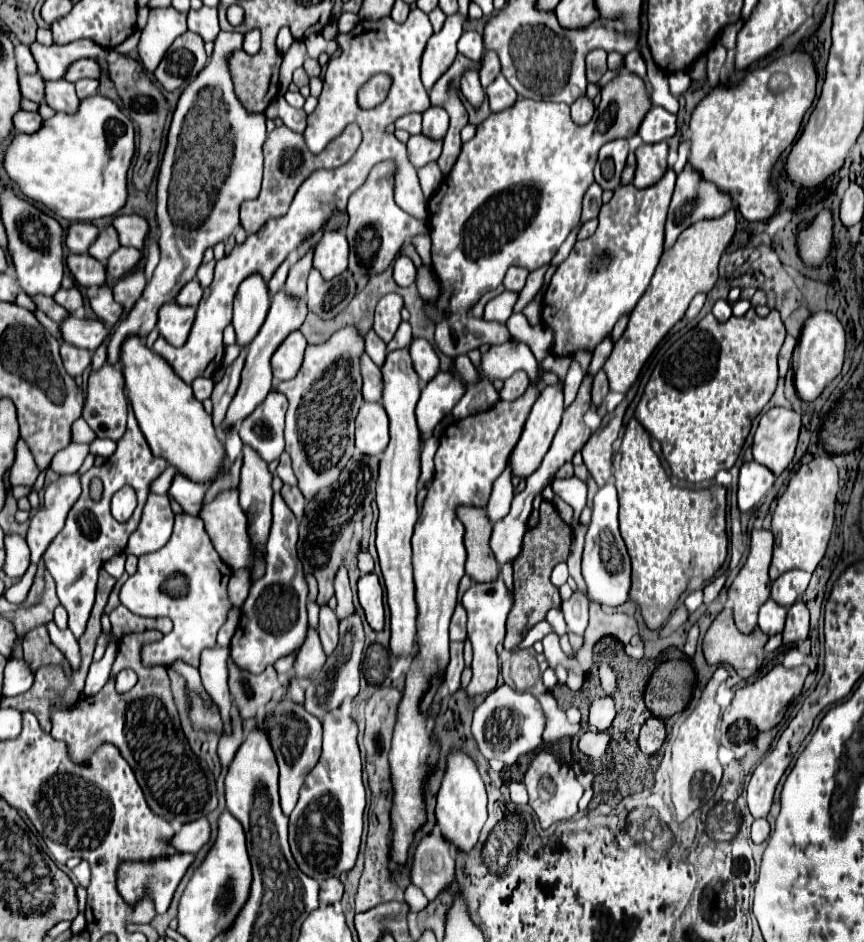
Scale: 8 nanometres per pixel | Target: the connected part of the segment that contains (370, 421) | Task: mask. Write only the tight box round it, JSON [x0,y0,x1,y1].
[356,402,388,456]

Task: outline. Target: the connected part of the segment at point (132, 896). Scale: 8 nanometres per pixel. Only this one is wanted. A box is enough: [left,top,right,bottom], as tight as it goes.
[118,854,194,914]

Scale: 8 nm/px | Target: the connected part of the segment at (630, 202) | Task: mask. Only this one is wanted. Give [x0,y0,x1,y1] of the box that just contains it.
[542,168,676,356]

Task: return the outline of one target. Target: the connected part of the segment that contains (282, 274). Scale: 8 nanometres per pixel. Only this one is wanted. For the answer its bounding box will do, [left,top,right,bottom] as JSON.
[268,259,291,288]

